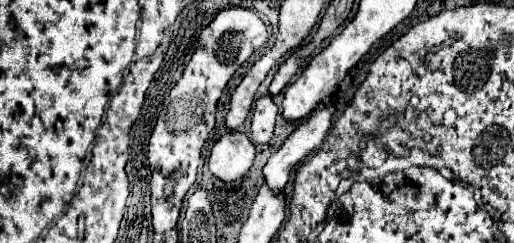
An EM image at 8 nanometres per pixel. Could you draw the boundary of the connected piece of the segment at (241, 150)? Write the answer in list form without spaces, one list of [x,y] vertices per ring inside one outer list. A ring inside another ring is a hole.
[[[229,132],[221,136],[211,148],[209,170],[223,182],[235,182],[243,178],[253,166],[255,146],[241,132]]]

